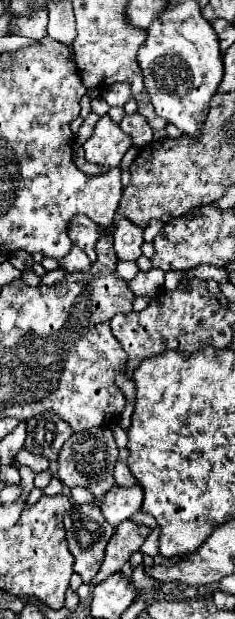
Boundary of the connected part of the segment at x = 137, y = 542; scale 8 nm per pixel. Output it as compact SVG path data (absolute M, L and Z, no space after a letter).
M126 520L124 524L120 524L114 530L114 534L112 534L108 546L106 546L104 562L102 562L100 570L98 570L98 576L92 578L92 586L100 584L108 576L120 572L120 568L130 560L130 556L134 552L138 552L138 548L142 546L142 542L146 540L148 534L150 534L148 526L134 524L130 520Z

